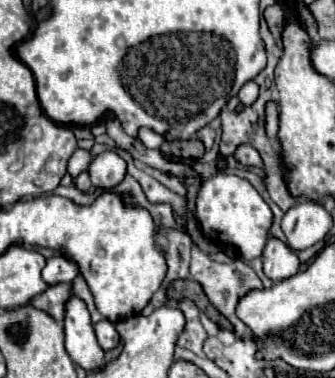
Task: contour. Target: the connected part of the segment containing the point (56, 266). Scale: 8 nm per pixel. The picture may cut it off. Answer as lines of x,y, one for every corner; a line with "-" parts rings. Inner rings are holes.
56,255
52,259
46,261
46,267
42,269
42,279
52,287
58,283
70,283
74,277
78,275
78,267
76,263

